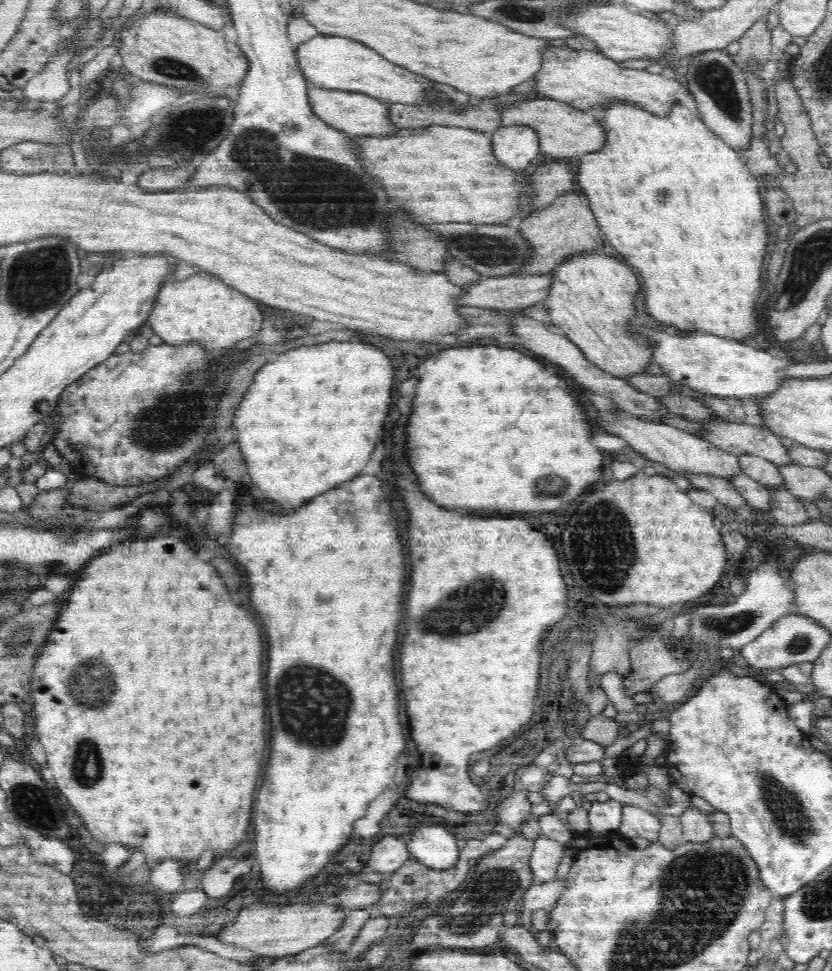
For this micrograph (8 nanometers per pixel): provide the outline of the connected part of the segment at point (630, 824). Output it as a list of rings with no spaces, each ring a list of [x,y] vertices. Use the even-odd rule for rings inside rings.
[[[624,805],[619,829],[628,838],[646,838],[654,843],[659,837],[661,821],[659,816],[641,813],[634,806]]]

